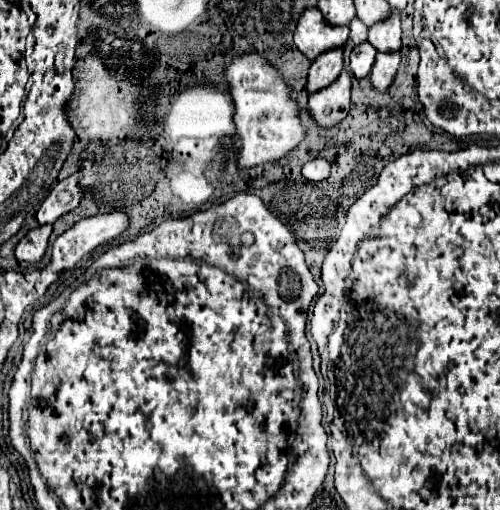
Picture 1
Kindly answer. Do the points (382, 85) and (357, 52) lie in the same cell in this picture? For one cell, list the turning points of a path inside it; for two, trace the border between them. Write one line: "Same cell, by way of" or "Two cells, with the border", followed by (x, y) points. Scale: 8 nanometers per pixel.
Two cells, with the border (369, 77), (369, 74), (372, 72), (372, 67), (375, 63), (377, 52)

